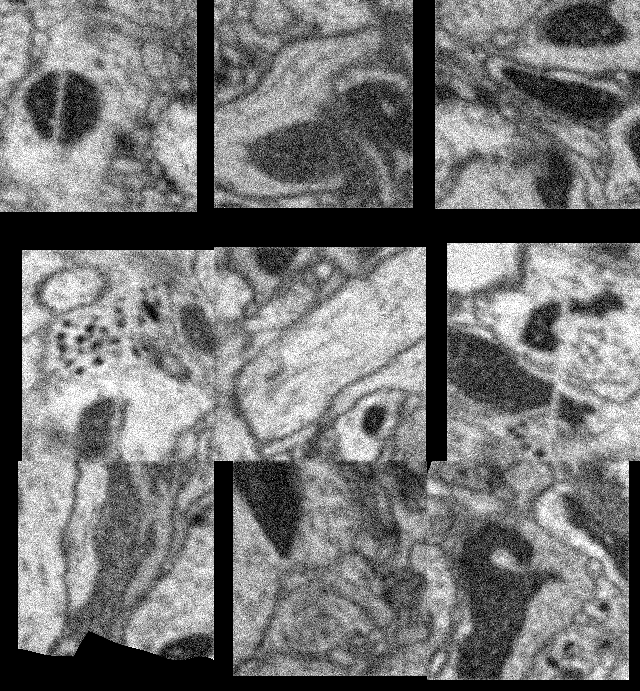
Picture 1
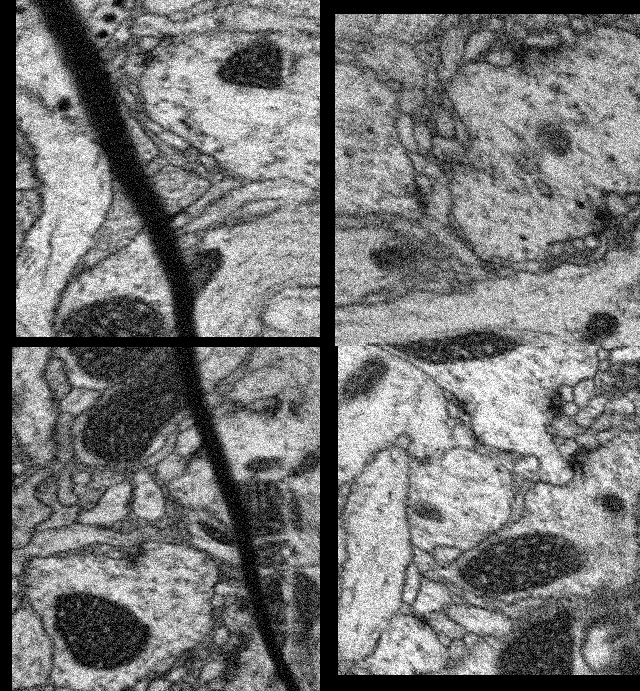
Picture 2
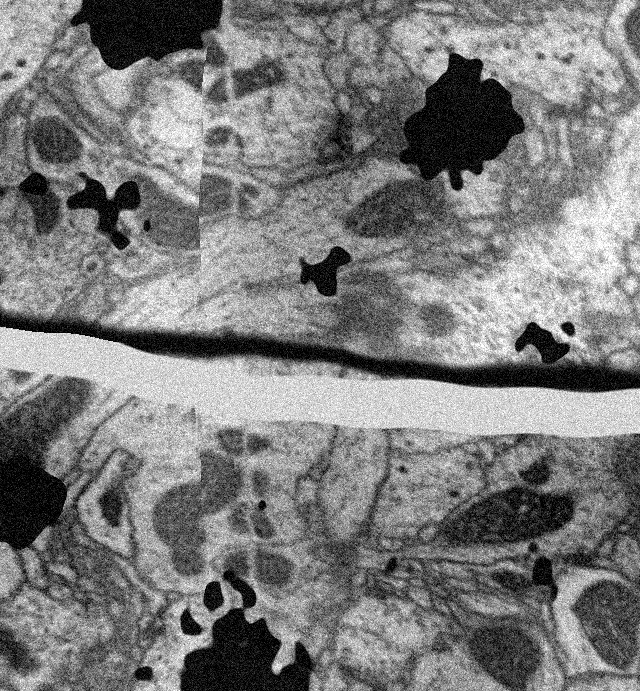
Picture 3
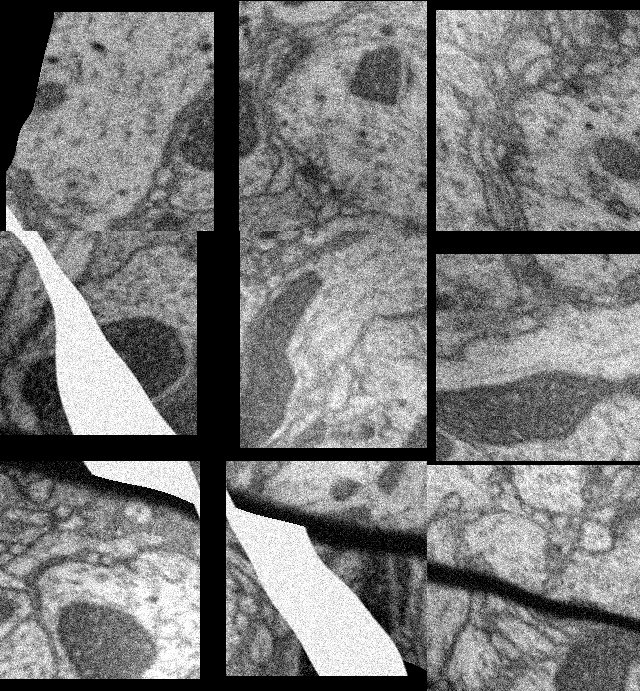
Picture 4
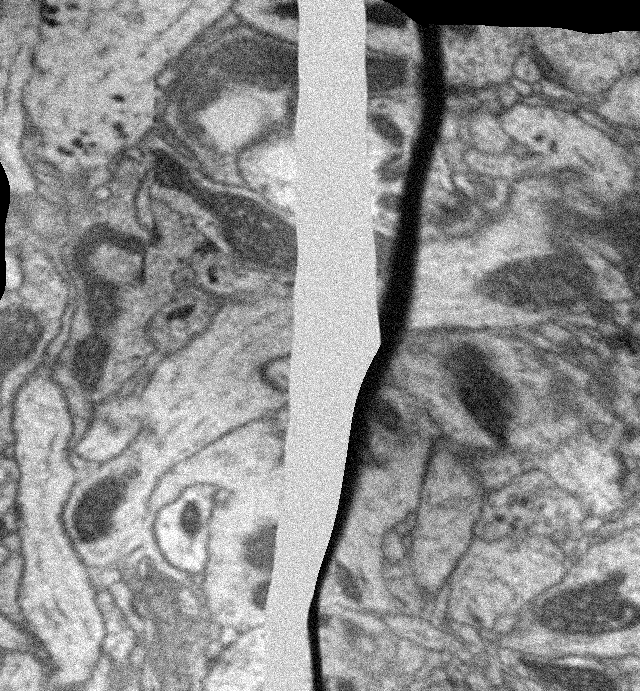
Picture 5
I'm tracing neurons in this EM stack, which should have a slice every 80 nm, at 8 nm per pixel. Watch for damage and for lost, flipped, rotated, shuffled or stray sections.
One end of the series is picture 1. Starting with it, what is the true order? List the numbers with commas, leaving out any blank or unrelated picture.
1, 5, 3, 2, 4

